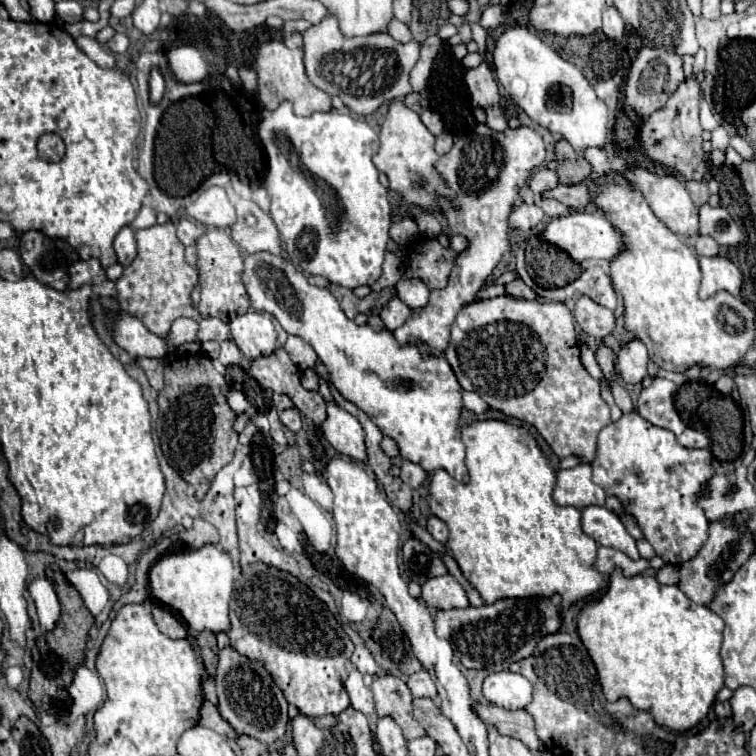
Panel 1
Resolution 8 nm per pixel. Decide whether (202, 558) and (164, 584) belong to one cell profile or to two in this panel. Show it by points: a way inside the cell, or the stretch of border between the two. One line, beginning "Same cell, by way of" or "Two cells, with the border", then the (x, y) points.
Same cell, by way of (174, 577), (164, 583)

